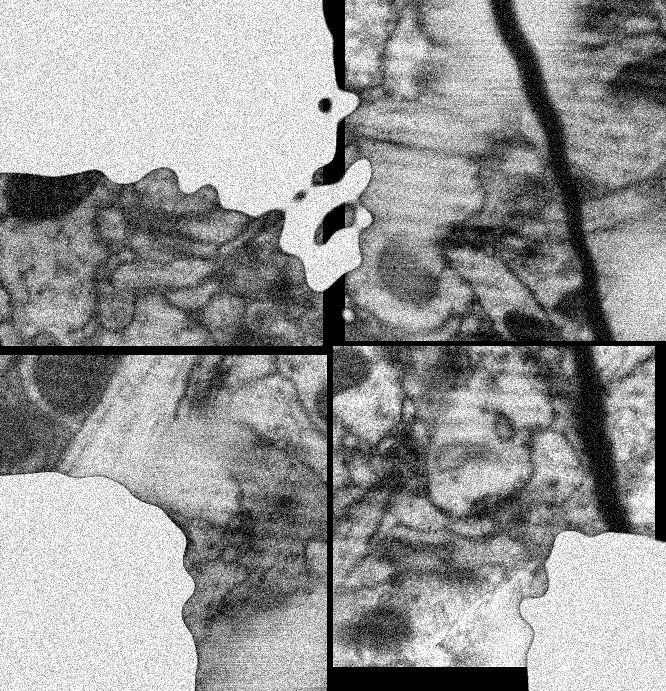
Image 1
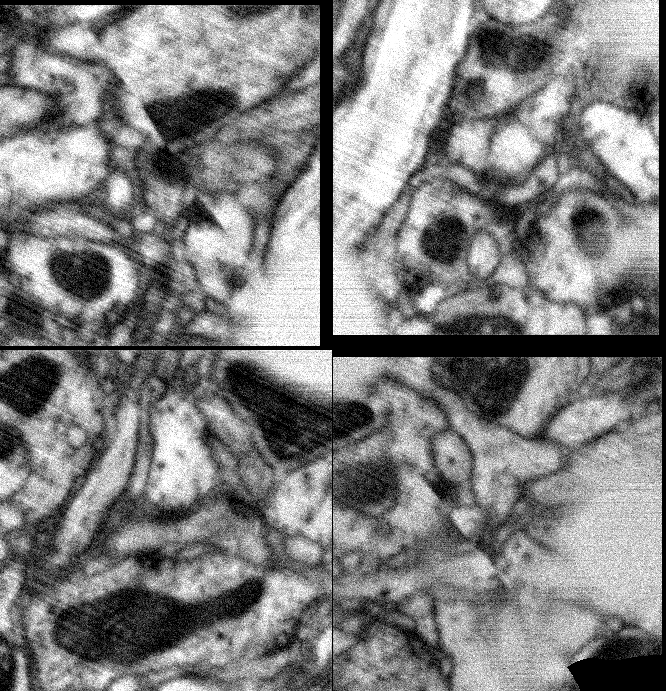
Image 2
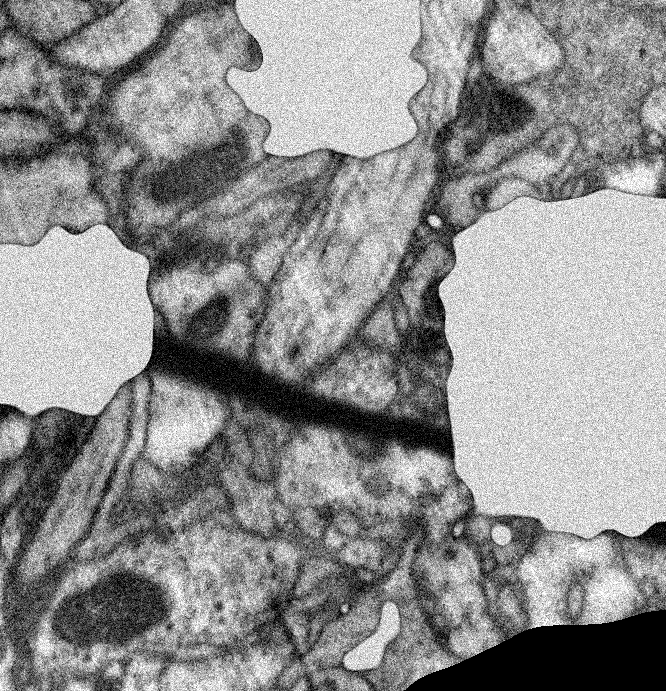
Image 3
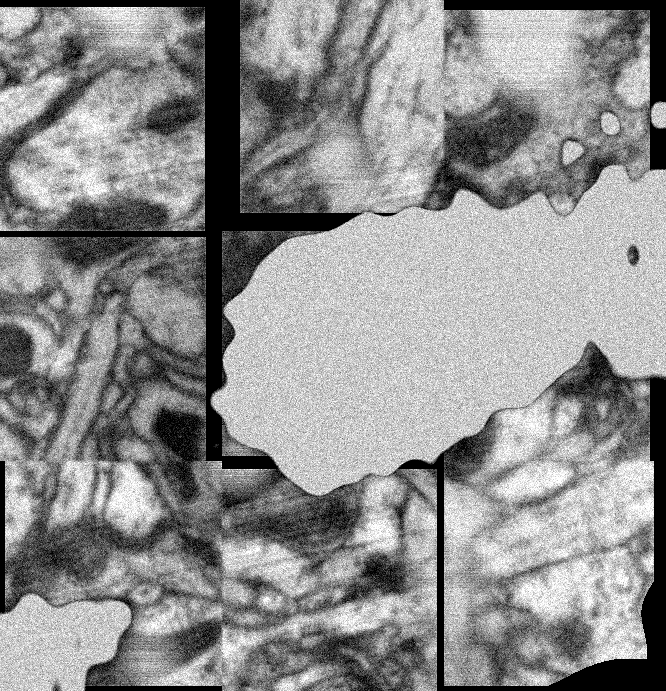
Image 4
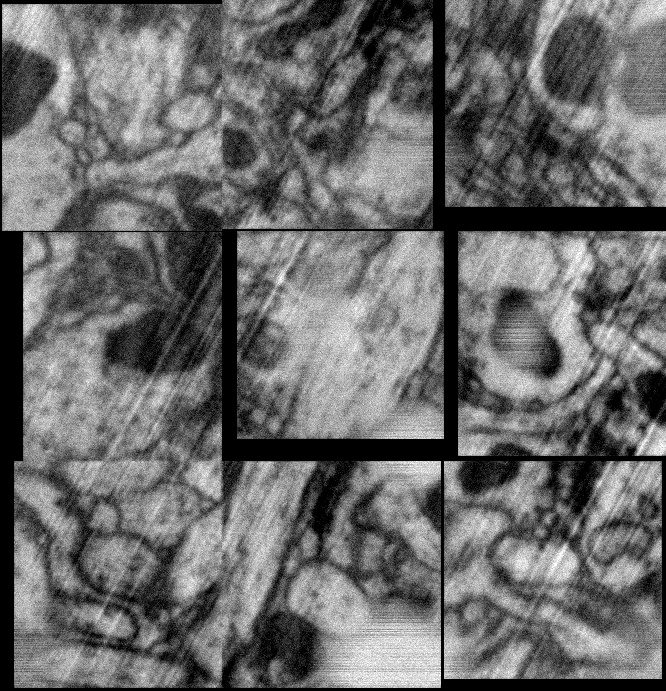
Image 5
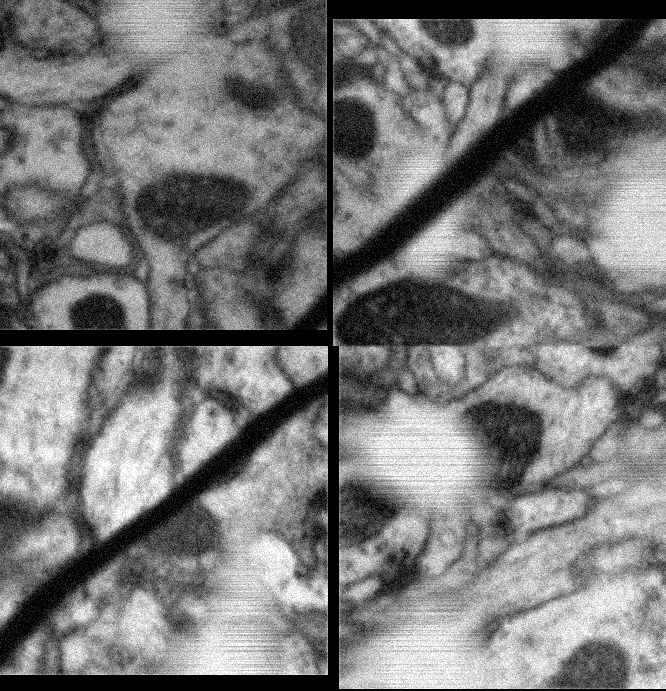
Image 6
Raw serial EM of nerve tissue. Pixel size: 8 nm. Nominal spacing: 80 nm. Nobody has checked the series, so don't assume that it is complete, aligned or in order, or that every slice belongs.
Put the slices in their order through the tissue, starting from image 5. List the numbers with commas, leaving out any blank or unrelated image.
5, 1, 3, 2, 4, 6

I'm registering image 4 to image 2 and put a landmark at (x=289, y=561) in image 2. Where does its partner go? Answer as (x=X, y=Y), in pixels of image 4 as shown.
(x=239, y=610)

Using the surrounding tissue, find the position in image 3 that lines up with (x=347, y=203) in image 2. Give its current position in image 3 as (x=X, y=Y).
(x=347, y=270)

